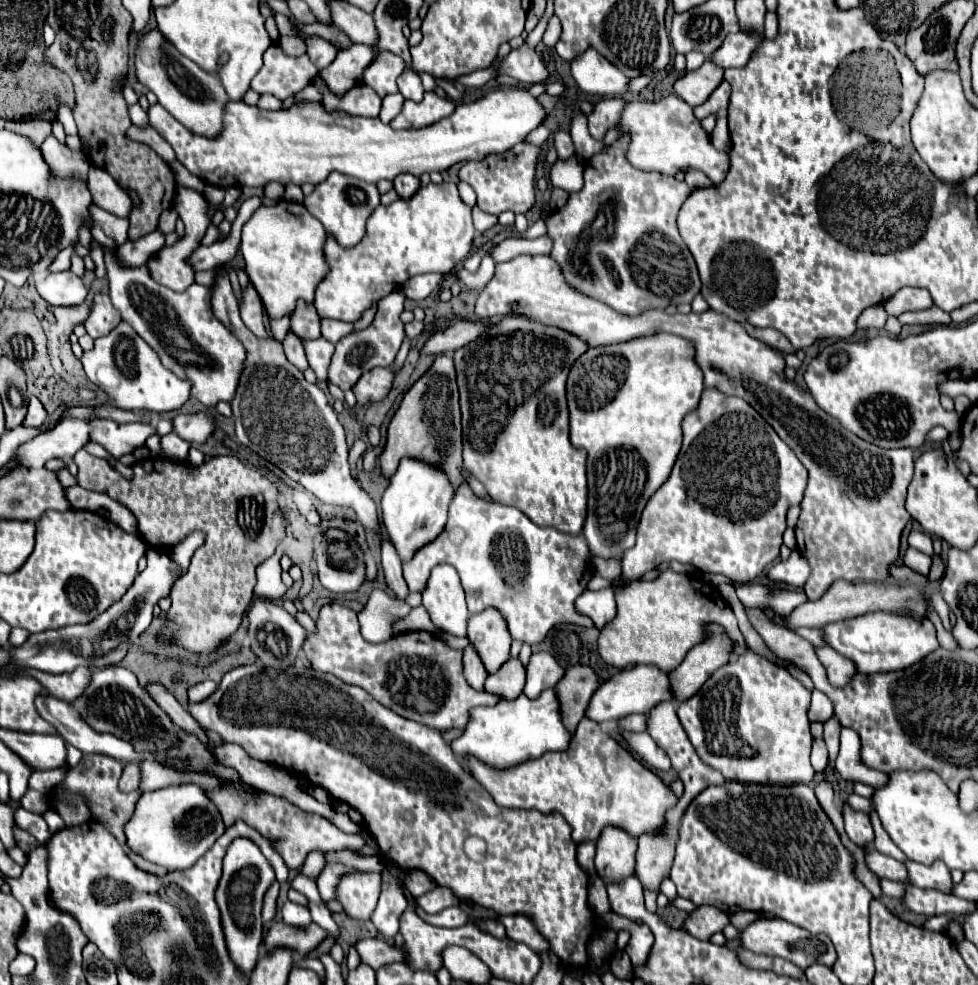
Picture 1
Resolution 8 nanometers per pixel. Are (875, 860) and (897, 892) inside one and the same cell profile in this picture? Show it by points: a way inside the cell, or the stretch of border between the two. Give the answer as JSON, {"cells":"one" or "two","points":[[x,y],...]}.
{"cells":"two","points":[[881,880],[886,878],[892,881],[907,883]]}

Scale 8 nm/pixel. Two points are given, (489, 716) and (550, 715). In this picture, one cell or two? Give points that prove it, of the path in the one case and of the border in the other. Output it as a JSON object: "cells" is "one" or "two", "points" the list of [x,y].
{"cells":"one","points":[[538,716]]}

